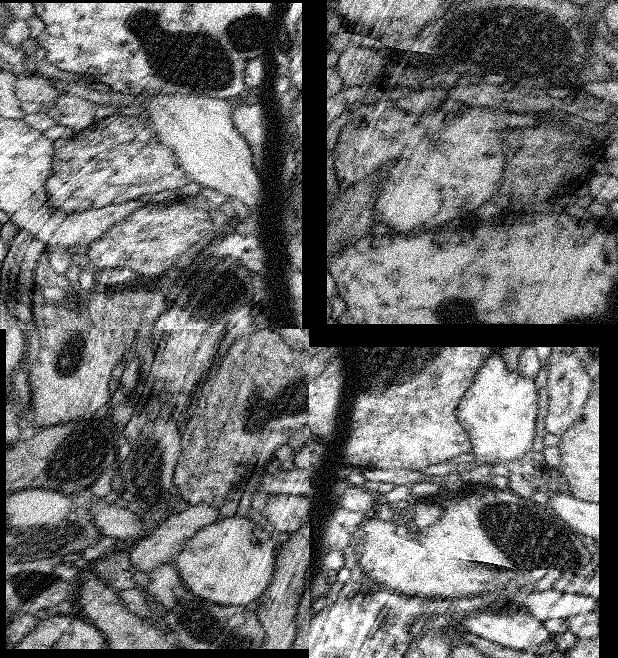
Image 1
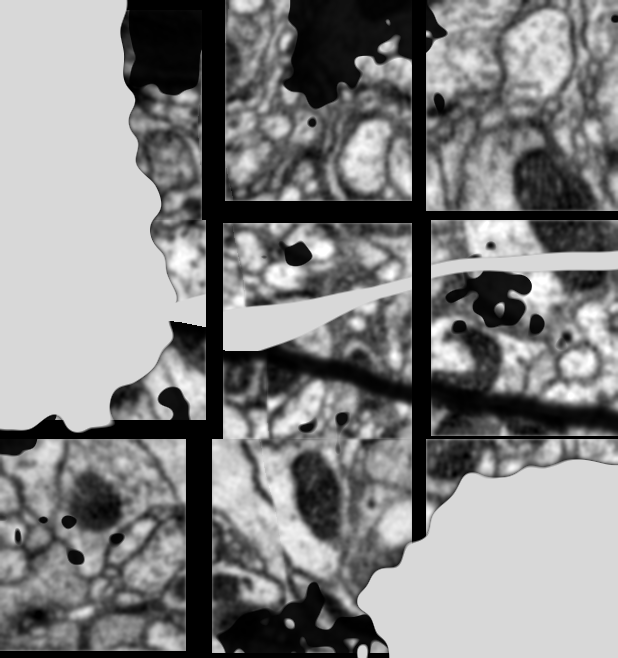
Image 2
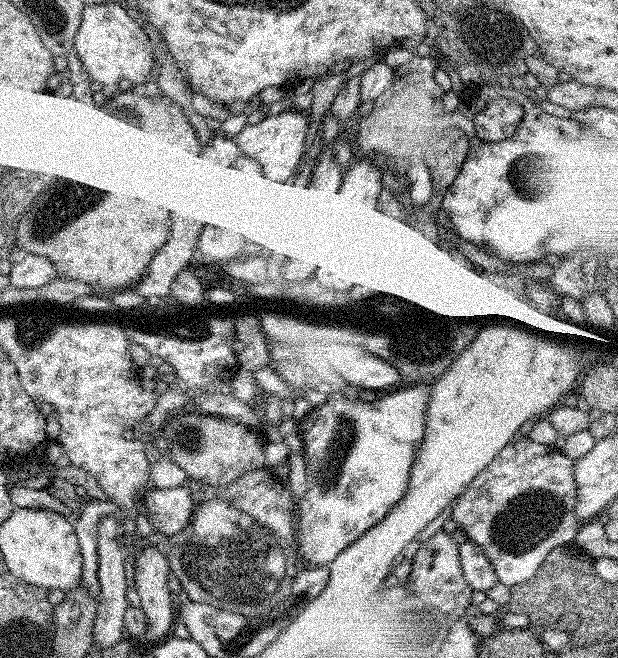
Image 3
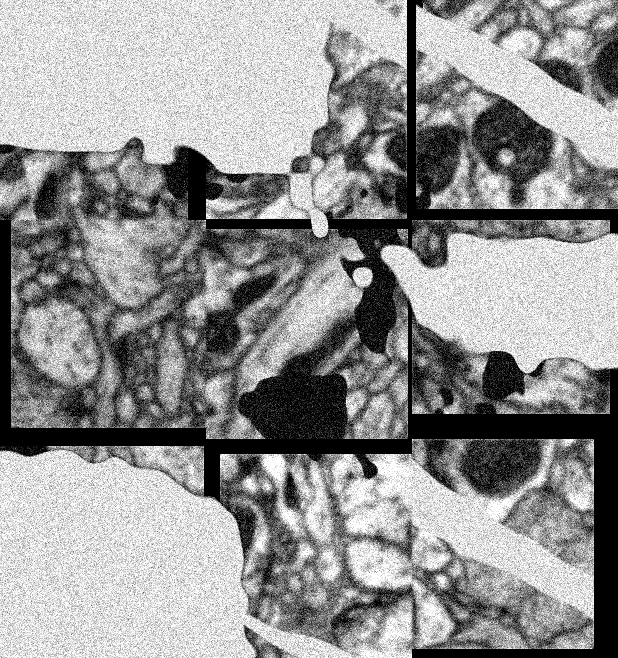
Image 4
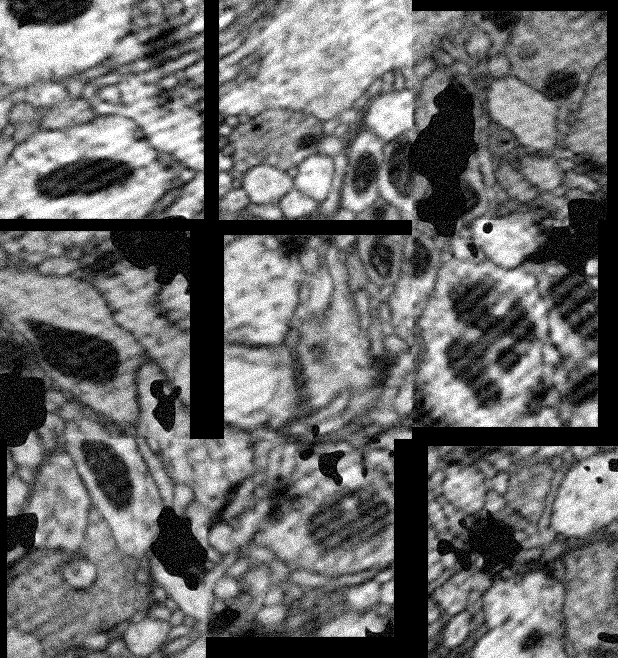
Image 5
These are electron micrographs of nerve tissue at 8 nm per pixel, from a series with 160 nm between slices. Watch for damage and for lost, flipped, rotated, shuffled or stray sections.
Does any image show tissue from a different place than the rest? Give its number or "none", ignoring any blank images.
none

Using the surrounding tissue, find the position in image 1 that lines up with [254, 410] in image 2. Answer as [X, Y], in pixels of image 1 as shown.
[229, 93]

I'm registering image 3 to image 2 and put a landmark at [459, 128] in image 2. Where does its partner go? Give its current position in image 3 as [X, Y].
[193, 124]

